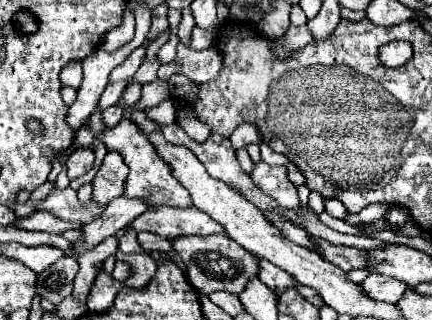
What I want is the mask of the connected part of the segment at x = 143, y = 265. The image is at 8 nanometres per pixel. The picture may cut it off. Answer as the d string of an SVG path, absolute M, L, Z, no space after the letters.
M116 251L116 259L118 261L126 261L132 265L132 275L124 281L124 285L128 287L144 287L148 281L152 281L158 265L154 263L154 259L146 253L140 255L124 255L120 251Z

